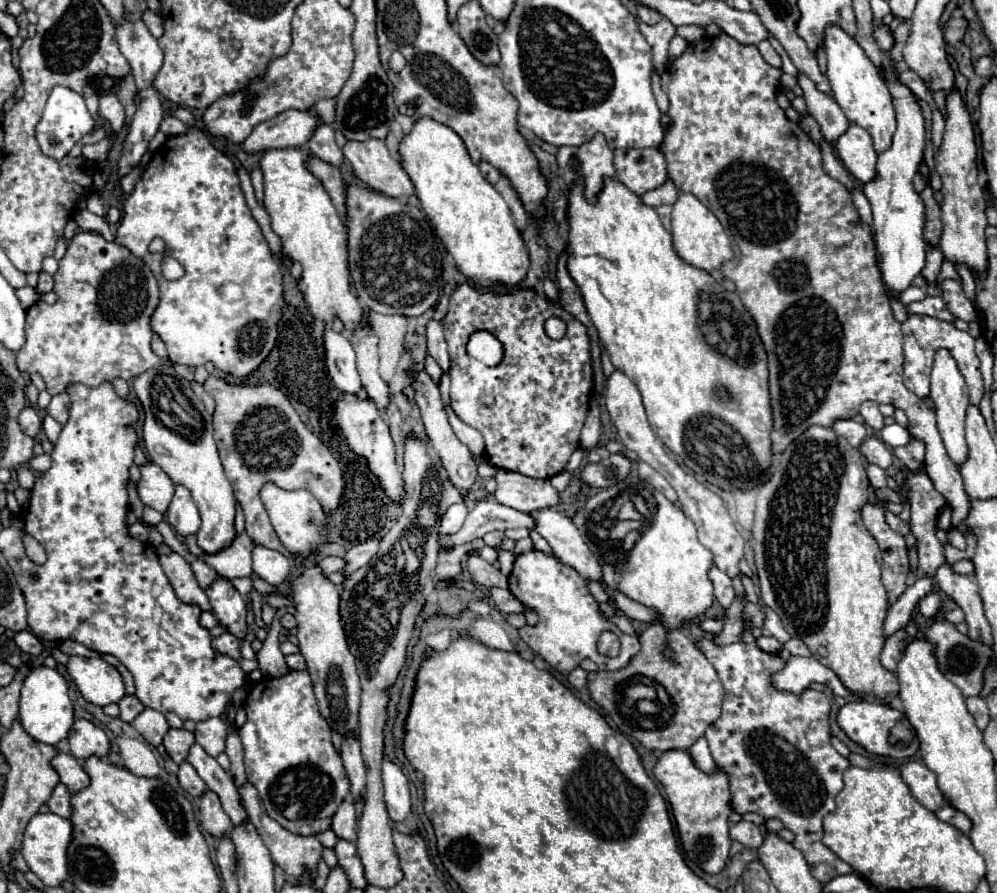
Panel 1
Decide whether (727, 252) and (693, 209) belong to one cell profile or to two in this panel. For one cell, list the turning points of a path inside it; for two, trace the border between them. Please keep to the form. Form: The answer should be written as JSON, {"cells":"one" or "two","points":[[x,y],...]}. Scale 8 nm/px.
{"cells":"one","points":[[720,253]]}

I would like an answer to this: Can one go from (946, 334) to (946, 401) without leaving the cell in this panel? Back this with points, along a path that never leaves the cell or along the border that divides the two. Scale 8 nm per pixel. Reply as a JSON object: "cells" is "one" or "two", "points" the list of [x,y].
{"cells":"two","points":[[930,396],[930,378],[934,365],[934,354],[937,354],[938,350],[942,348],[946,348],[955,358],[957,367],[960,369],[966,384]]}

